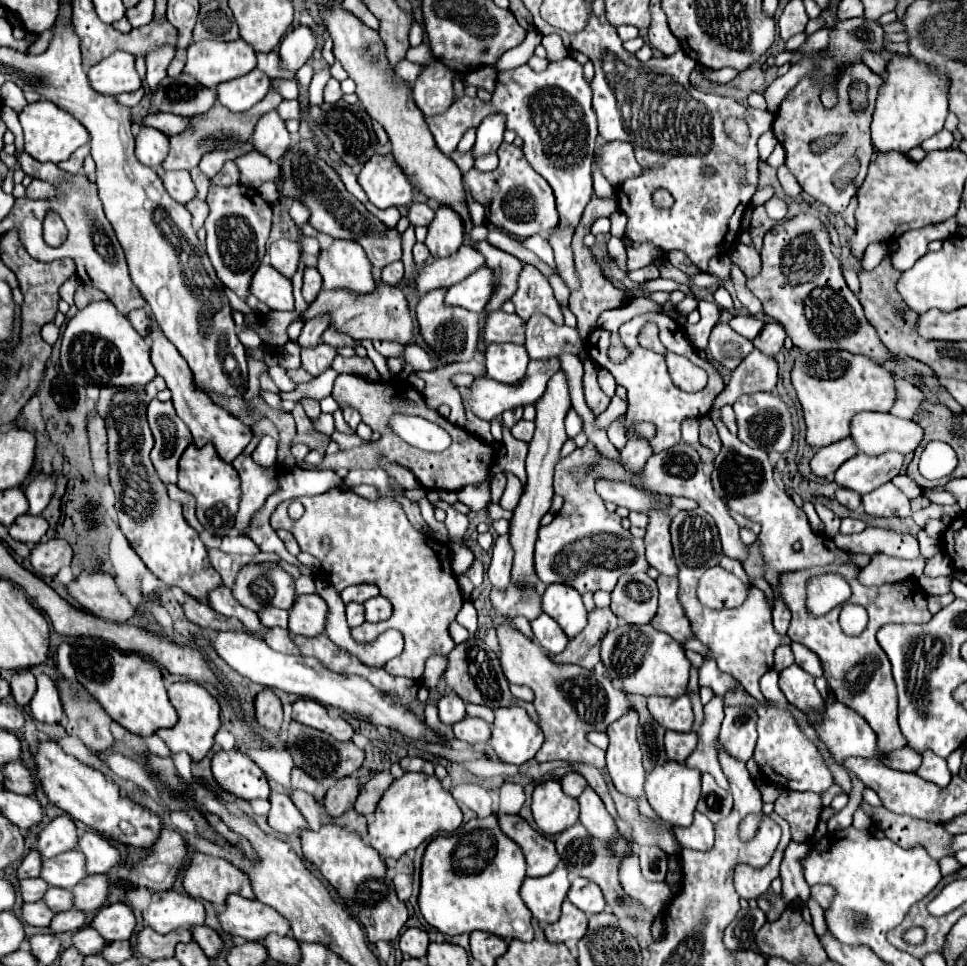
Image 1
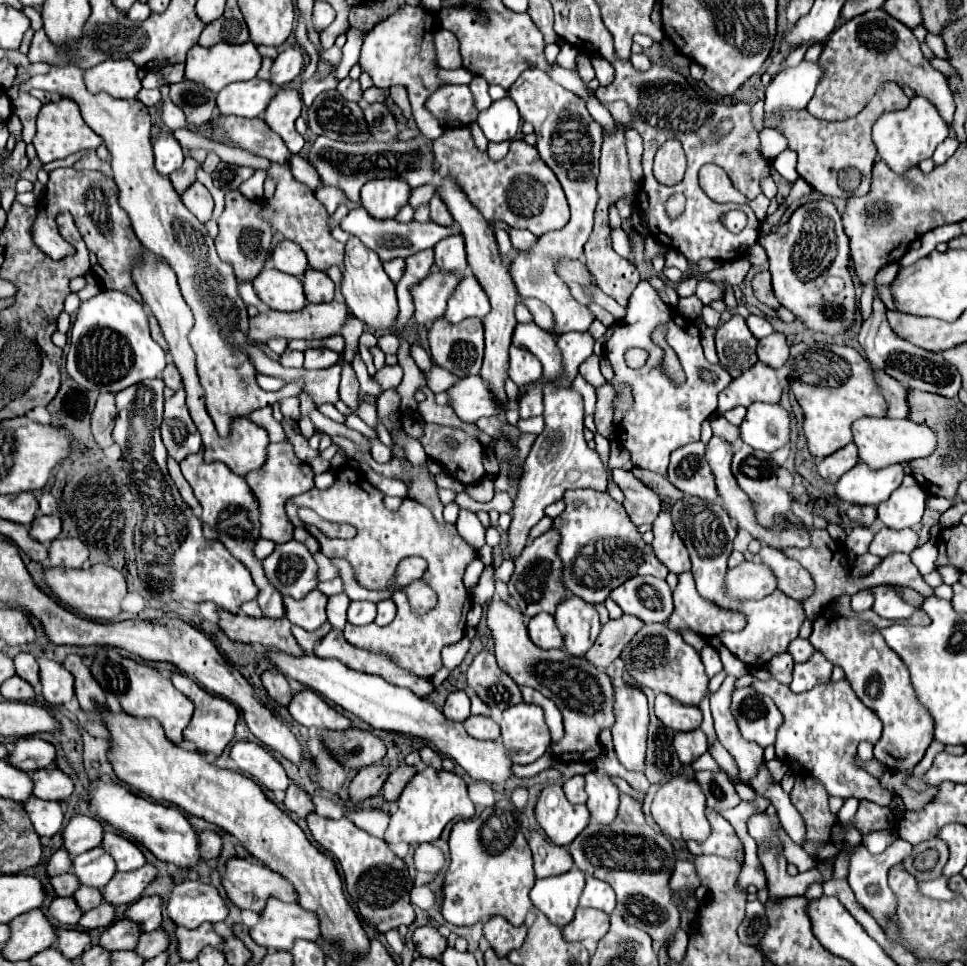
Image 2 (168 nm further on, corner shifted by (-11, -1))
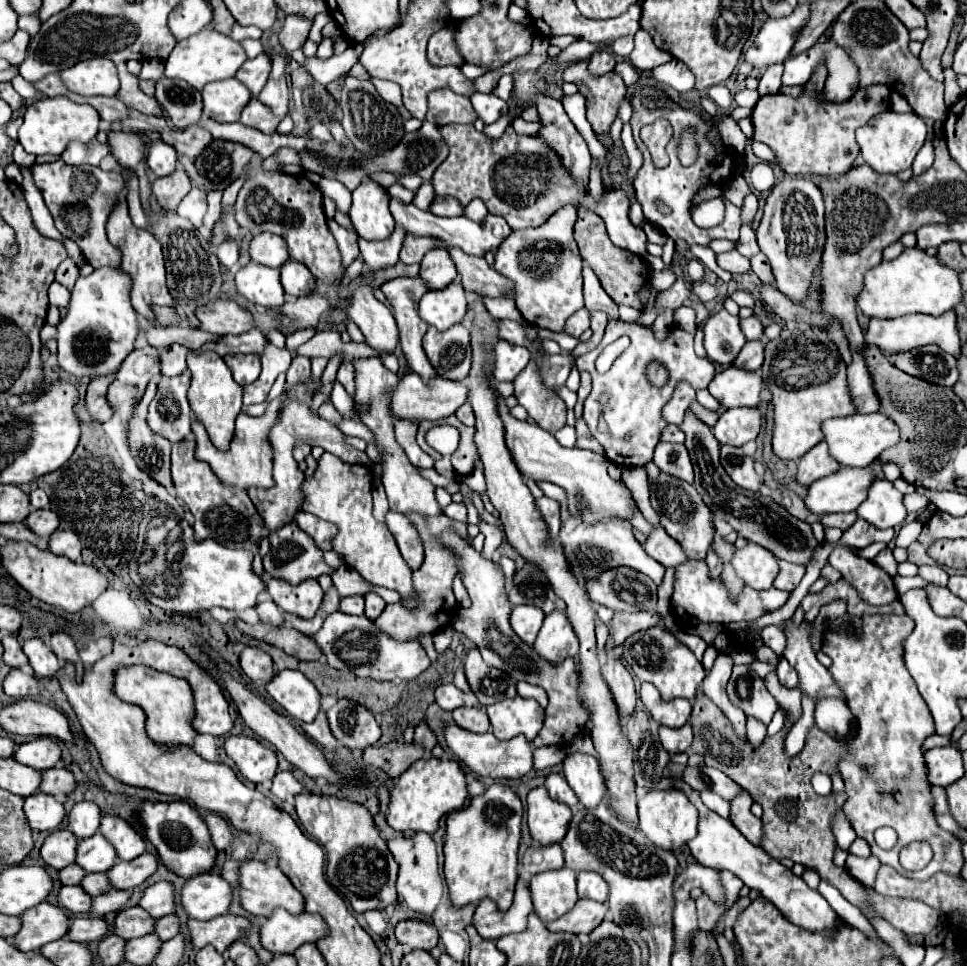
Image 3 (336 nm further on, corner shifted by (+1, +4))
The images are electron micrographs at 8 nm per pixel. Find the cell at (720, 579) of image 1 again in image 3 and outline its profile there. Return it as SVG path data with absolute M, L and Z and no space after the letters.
M747 543L743 549L737 549L735 557L733 557L733 567L737 571L737 575L745 581L745 585L753 587L753 589L769 589L775 581L775 577L779 575L779 559L765 547L757 545L757 543Z

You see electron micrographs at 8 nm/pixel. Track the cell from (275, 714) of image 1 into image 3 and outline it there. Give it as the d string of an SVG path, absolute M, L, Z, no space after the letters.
M243 647L243 651L239 653L239 665L249 679L271 681L273 673L275 673L271 663L273 663L271 657L257 647Z

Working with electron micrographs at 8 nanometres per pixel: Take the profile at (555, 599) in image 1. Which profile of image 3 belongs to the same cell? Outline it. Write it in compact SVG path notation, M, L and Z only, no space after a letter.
M553 611L545 617L543 627L533 643L533 651L549 665L559 665L567 657L577 655L579 641L563 611Z

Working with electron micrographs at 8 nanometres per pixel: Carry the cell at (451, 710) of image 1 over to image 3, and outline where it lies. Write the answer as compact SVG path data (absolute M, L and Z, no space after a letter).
M445 683L445 685L439 685L435 689L435 699L437 699L441 709L453 711L453 709L463 705L463 691L457 689L453 683Z

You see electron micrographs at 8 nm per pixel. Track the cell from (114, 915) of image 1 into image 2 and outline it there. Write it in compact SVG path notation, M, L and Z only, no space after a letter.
M149 896L149 898L139 898L135 900L127 910L125 910L125 920L135 922L143 932L153 932L161 924L161 898L159 896Z

